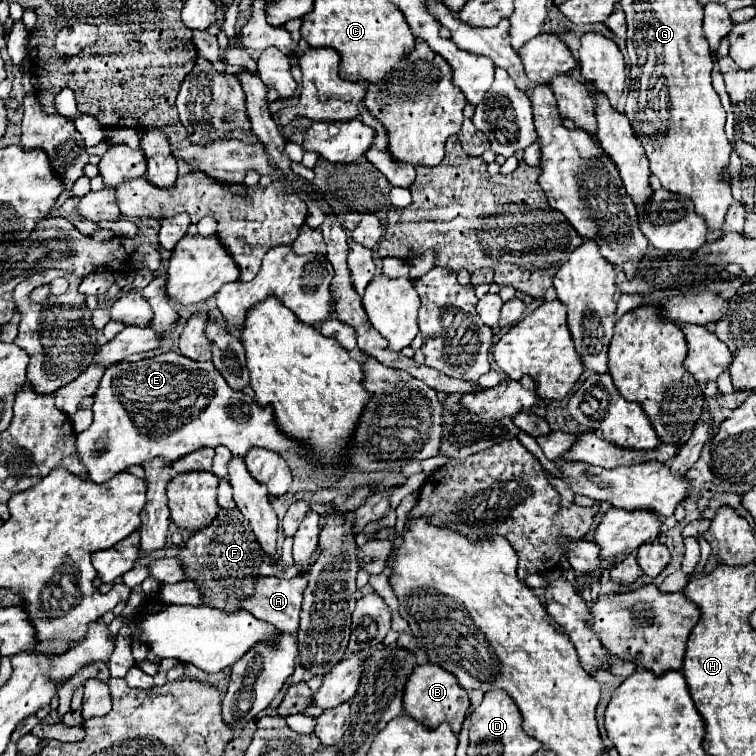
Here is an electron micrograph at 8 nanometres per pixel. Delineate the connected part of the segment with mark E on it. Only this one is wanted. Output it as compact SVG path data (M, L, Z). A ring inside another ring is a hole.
M166 352L156 358L146 358L134 364L118 362L110 366L100 382L98 394L94 396L92 412L94 422L88 430L76 436L76 446L82 464L88 468L90 480L96 484L104 484L116 474L126 472L128 466L142 466L146 460L162 458L164 464L172 464L190 452L216 446L226 446L234 458L244 458L246 452L254 446L268 448L274 452L292 452L302 458L310 458L300 444L286 438L278 430L270 406L260 408L250 394L230 390L230 386L226 384L222 374L212 366L212 362L196 362L176 352Z

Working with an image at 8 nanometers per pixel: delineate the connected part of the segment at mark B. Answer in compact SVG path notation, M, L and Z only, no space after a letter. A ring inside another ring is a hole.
M422 664L412 670L412 674L404 686L402 704L404 704L404 712L408 716L412 716L416 722L420 722L422 726L436 728L442 722L446 722L446 724L450 724L452 732L458 734L462 728L462 722L466 718L470 700L468 700L466 690L458 686L458 680L450 672L446 672L434 664Z

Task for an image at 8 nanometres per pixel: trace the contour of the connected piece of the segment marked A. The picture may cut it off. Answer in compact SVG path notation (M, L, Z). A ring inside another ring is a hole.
M258 576L254 582L254 594L244 598L240 602L240 608L248 610L264 622L274 624L286 634L296 634L304 588L304 576L296 576L290 580Z

